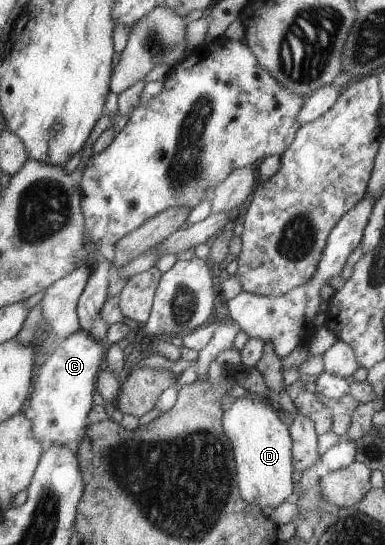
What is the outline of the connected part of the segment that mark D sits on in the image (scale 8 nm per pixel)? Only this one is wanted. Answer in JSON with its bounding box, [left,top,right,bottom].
[221,393,295,511]

